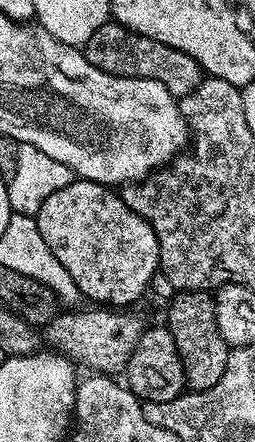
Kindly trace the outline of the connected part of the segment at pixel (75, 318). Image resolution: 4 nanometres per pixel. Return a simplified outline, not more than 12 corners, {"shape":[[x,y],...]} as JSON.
{"shape":[[61,310],[50,349],[116,377],[146,330],[133,310]]}

